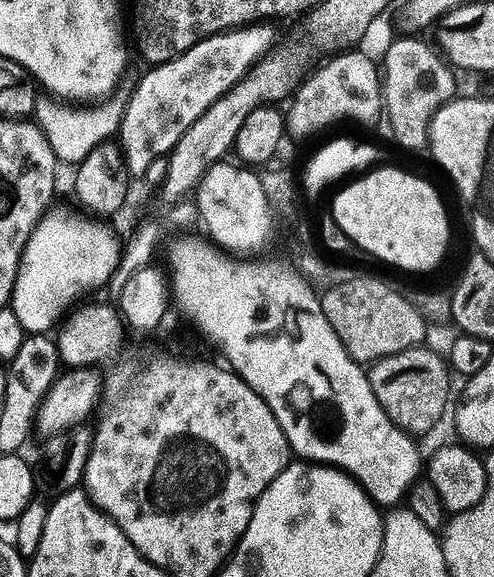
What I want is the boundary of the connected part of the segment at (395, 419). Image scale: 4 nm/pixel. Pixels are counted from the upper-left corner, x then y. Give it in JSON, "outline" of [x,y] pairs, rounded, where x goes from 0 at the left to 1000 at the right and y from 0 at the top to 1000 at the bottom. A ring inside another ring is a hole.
{"outline":[[[842,605],[779,619],[749,631],[751,672],[787,730],[834,757],[864,754],[897,726],[905,697],[913,692],[917,643],[907,624],[893,614],[870,615],[864,605]]]}

